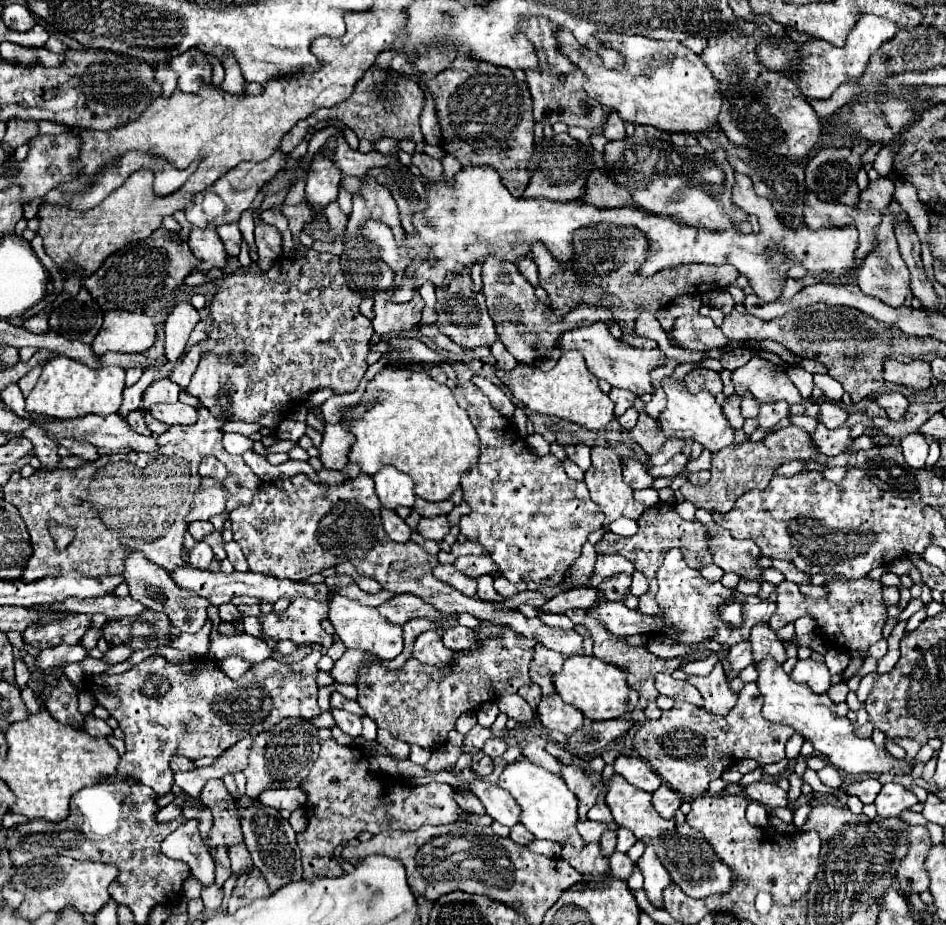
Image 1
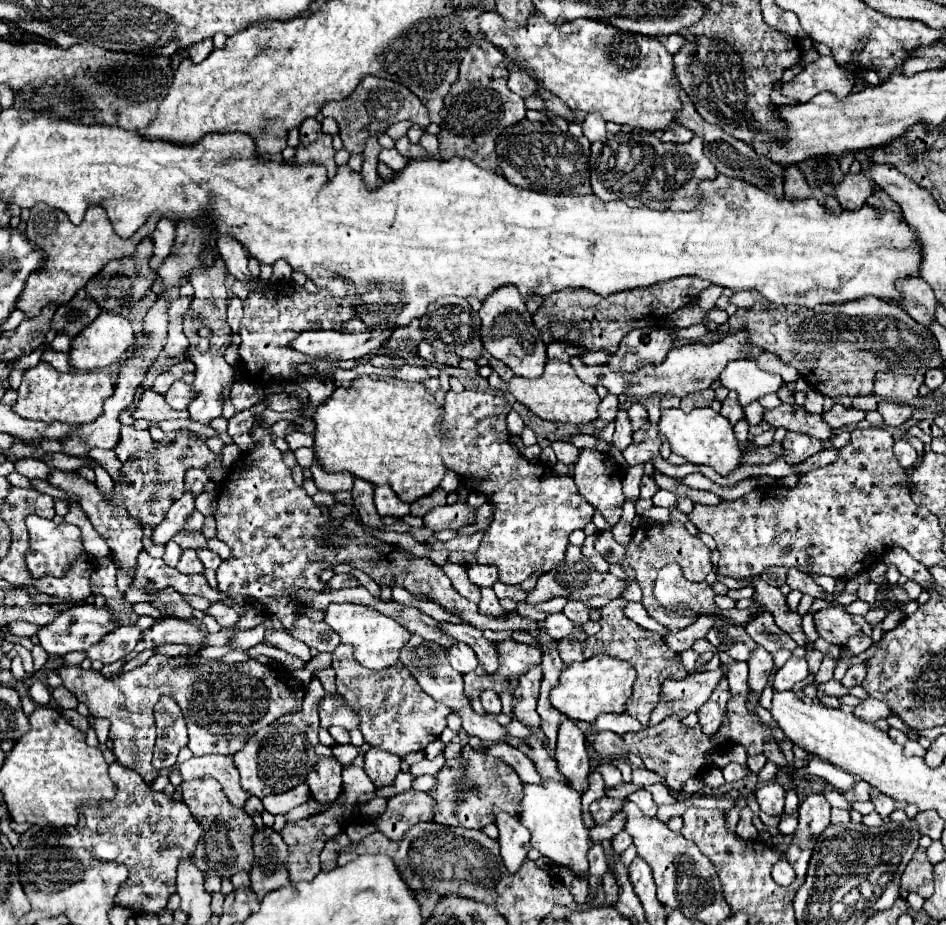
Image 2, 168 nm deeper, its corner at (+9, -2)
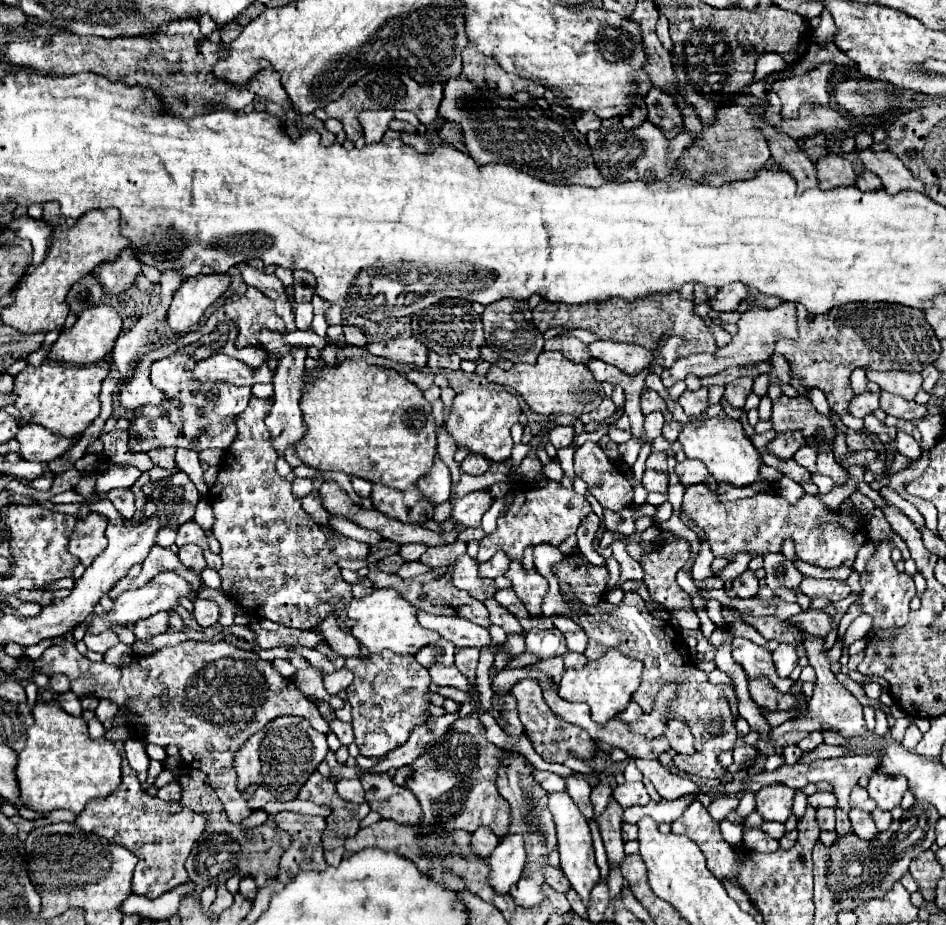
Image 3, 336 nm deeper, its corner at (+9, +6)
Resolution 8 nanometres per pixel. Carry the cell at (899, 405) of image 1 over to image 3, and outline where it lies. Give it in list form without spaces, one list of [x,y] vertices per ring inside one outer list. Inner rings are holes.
[[[882,392],[880,398],[880,408],[894,418],[902,418],[902,420],[910,420],[910,422],[918,422],[926,416],[926,406],[918,406],[916,402],[908,402],[900,396]]]

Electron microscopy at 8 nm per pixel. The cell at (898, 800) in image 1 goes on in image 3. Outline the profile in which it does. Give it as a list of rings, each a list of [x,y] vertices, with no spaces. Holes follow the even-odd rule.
[[[876,772],[868,784],[870,798],[876,800],[878,808],[882,810],[892,810],[894,806],[898,806],[906,790],[908,780],[904,776],[886,776],[880,772]]]

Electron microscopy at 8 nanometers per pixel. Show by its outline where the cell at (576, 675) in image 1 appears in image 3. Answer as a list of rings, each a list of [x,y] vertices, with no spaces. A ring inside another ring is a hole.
[[[608,650],[606,656],[602,656],[596,662],[588,662],[582,670],[566,670],[558,684],[558,692],[560,698],[568,702],[586,702],[590,706],[592,720],[598,724],[606,724],[628,706],[632,694],[640,684],[640,674],[642,674],[640,660],[632,660],[616,650]]]

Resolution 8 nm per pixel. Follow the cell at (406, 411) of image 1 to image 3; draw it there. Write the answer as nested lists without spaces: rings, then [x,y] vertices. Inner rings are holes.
[[[342,360],[336,366],[324,364],[320,370],[304,372],[304,388],[300,398],[300,410],[306,424],[306,432],[300,442],[294,444],[296,456],[302,464],[314,470],[338,470],[348,476],[378,482],[390,488],[404,490],[424,474],[430,472],[436,458],[436,426],[422,390],[406,380],[400,372],[370,366],[364,360]]]

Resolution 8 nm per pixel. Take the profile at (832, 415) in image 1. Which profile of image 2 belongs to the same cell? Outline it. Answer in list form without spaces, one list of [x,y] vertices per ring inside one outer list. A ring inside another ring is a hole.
[[[834,404],[828,412],[822,412],[824,422],[826,422],[832,430],[838,430],[838,428],[848,426],[848,424],[856,424],[856,422],[864,420],[864,416],[866,416],[866,412],[854,410],[854,408],[844,408],[842,404]]]

